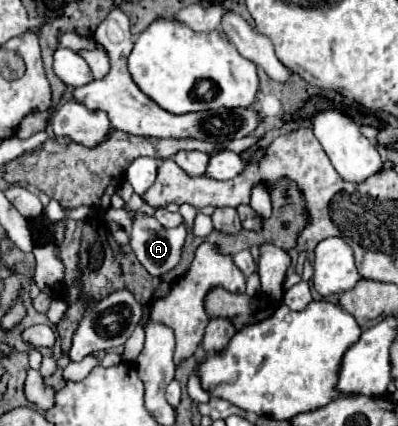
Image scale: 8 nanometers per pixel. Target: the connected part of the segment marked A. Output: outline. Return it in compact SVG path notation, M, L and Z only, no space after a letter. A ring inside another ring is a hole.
M137 212L131 222L131 248L151 276L163 276L181 258L185 226L165 228L155 216Z

